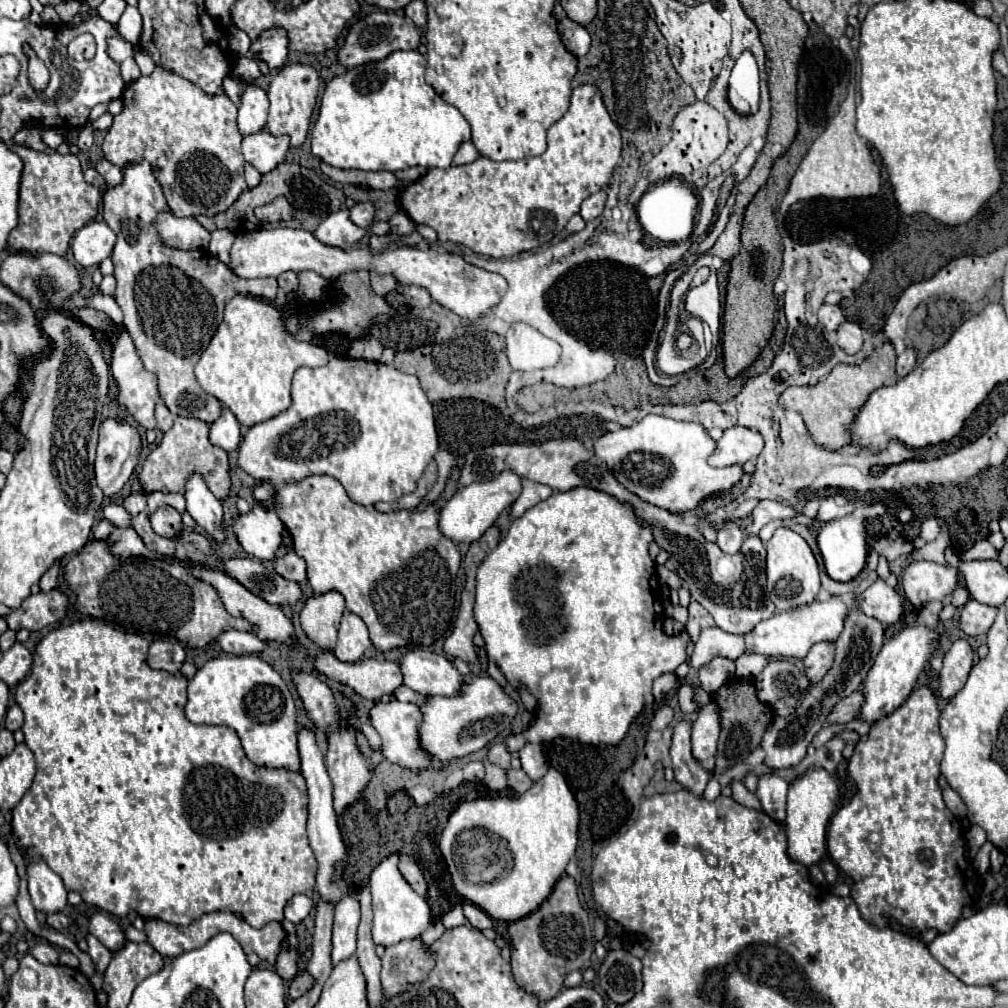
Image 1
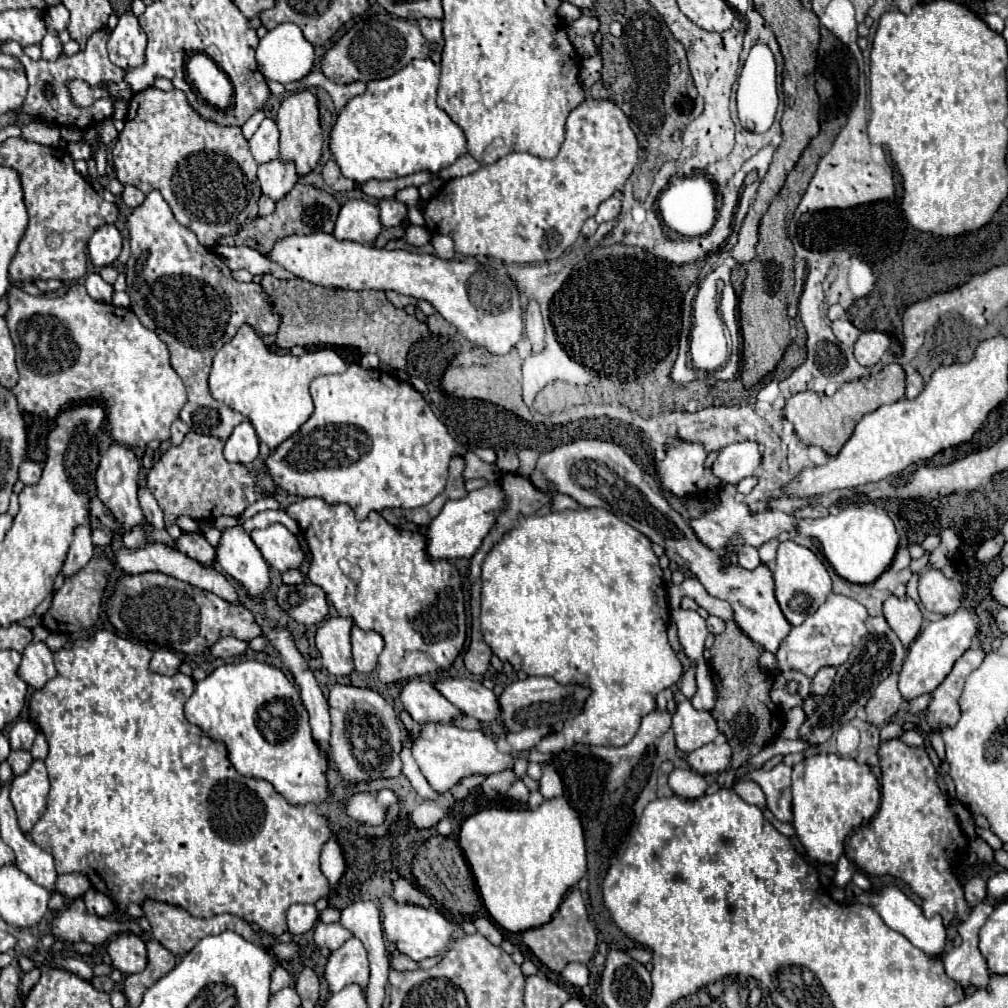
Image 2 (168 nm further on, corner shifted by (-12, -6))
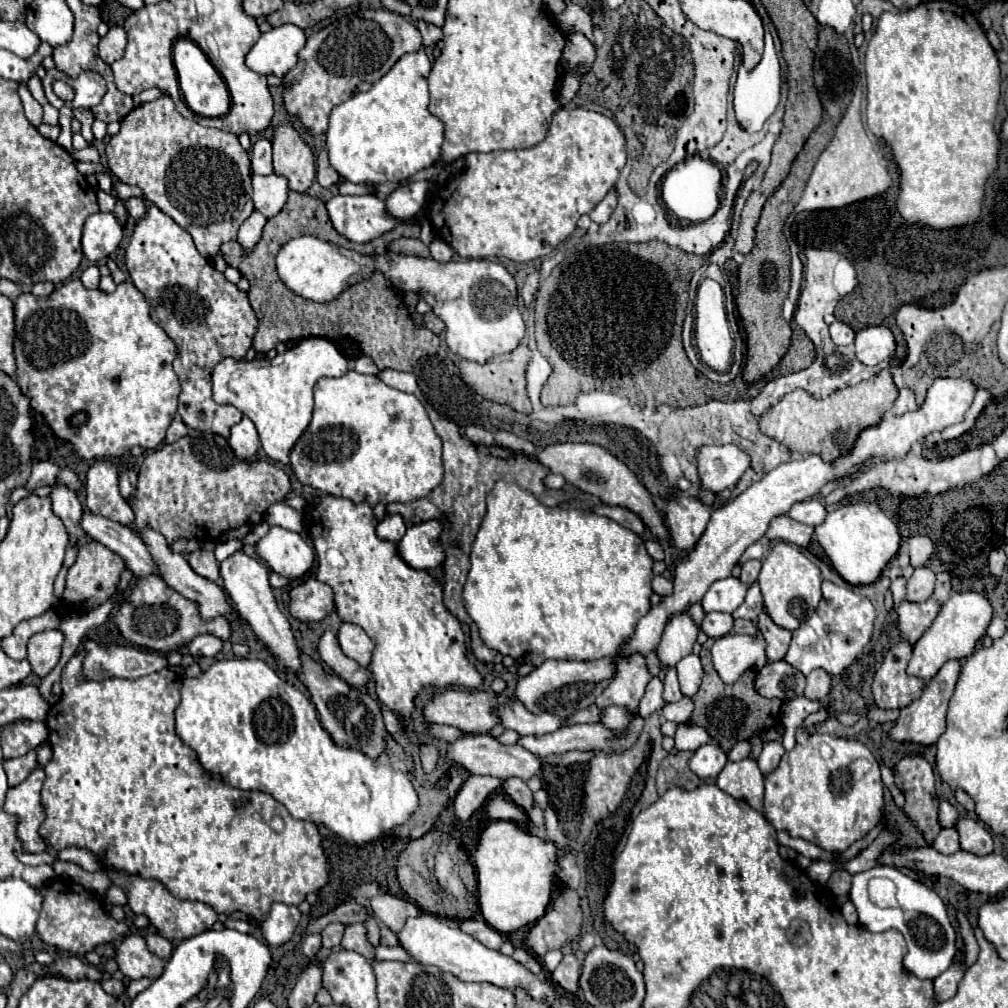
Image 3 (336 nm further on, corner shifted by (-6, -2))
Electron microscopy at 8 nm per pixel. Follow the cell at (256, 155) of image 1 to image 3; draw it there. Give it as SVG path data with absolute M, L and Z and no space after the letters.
M252 176L252 202L254 202L254 210L258 210L260 214L264 214L266 218L276 216L276 212L280 212L286 204L288 198L288 182L284 180L284 176Z

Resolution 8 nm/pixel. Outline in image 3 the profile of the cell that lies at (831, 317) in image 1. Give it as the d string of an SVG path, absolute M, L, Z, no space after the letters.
M836 320L836 322L830 324L830 336L832 336L832 340L834 340L838 346L850 346L850 344L854 342L854 336L856 336L856 334L854 334L854 330L852 330L848 324Z

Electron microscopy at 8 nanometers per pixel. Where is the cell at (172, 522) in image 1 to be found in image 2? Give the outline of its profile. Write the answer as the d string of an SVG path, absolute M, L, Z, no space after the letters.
M182 532L176 540L176 548L206 566L210 566L216 558L214 546L210 546L210 542L200 532Z

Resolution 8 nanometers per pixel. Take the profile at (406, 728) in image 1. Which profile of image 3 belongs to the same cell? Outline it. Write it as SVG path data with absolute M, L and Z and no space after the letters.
M464 736L460 740L456 740L454 744L450 744L448 750L448 758L454 760L456 764L464 766L468 772L472 774L484 774L484 776L496 776L498 780L506 780L506 778L522 778L524 782L528 782L530 778L540 774L542 768L542 758L524 750L518 744L512 746L504 746L500 744L496 738L492 736Z

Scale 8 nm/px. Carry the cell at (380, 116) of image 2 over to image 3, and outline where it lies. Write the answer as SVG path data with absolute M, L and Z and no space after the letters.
M424 50L404 54L368 92L358 92L332 108L326 150L334 170L354 184L404 182L440 156L444 124L428 112L430 60Z

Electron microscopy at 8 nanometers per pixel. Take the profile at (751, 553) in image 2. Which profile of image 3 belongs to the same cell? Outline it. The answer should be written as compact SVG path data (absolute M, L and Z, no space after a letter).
M748 560L744 566L742 566L742 572L740 572L740 580L746 584L746 586L752 586L760 574L760 568L762 568L762 562L760 560Z

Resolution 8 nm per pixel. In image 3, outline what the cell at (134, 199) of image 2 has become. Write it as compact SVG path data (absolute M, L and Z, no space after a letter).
M130 198L130 200L126 202L126 210L128 210L128 214L130 214L134 220L142 220L142 218L146 216L146 206L144 206L144 202L142 202L140 198Z

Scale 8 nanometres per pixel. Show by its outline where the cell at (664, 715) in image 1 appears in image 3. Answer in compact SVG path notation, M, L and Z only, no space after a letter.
M636 716L630 724L630 730L622 738L612 738L612 732L602 724L576 724L576 726L560 728L554 734L520 736L518 744L522 744L526 750L540 756L564 754L568 750L596 750L596 752L624 750L634 744L642 726L644 720Z

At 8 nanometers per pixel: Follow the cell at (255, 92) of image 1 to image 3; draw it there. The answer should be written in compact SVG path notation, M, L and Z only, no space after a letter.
M258 138L252 146L252 170L254 174L272 174L272 144L266 138Z

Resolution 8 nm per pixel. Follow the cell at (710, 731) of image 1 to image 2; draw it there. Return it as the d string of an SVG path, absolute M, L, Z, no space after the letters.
M710 742L710 744L698 748L694 754L688 754L688 764L698 774L714 774L714 772L722 772L730 766L730 756L732 756L732 750L726 742L724 744Z

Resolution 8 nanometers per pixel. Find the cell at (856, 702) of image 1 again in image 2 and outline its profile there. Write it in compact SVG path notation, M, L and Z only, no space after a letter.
M892 672L872 694L866 704L866 720L874 726L882 726L890 716L894 716L902 706L902 696L898 692L898 674Z

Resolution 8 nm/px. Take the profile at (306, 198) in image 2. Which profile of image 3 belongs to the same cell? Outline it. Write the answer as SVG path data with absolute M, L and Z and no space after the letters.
M290 192L288 194L288 202L282 208L280 214L276 214L274 218L270 218L264 226L264 234L260 238L260 242L256 244L252 254L244 254L242 246L232 240L232 242L224 242L220 248L220 254L224 256L226 264L240 270L240 274L250 282L250 290L248 290L248 298L250 304L258 316L258 330L254 334L254 350L258 354L266 354L268 350L276 348L276 344L280 342L290 342L290 340L302 340L308 336L322 336L322 338L338 338L338 336L350 336L354 340L360 342L362 352L366 356L370 356L374 360L374 364L384 370L384 368L392 368L392 370L402 370L402 372L412 372L416 362L420 358L426 358L430 354L438 352L438 336L434 332L430 332L428 328L418 328L414 326L404 302L400 296L396 296L396 290L392 286L392 282L382 274L382 272L374 272L368 280L362 280L358 284L354 284L352 288L348 288L338 300L328 302L328 304L318 304L312 300L304 300L300 296L296 296L294 292L290 292L278 278L276 274L276 254L278 250L292 238L296 236L314 236L326 242L334 242L340 244L344 248L352 248L354 252L360 254L370 254L370 256L378 256L388 252L388 246L392 240L402 238L402 236L410 236L410 238L418 238L420 236L420 226L414 222L400 222L392 232L380 236L378 240L366 242L366 244L354 244L350 240L346 240L344 236L340 236L330 218L328 218L328 210L324 206L324 202L320 202L318 198L312 198L308 194L298 194L298 192Z

